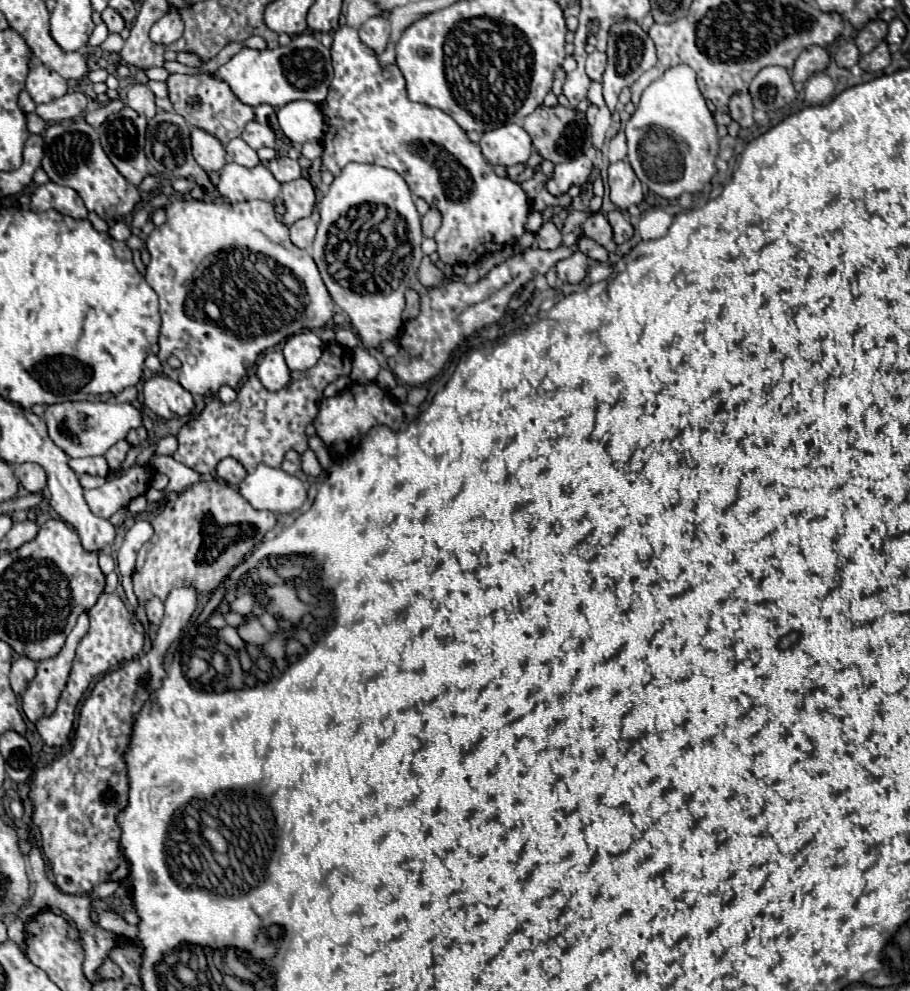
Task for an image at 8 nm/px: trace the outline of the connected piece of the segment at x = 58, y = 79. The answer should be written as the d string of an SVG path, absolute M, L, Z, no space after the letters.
M37 63L27 77L27 93L37 105L49 103L67 93L67 81L43 63Z

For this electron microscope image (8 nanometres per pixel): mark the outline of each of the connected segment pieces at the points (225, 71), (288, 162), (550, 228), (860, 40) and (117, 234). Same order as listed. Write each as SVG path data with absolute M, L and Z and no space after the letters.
M301 33L293 37L287 47L263 51L243 47L231 61L221 65L213 75L225 81L241 103L251 107L271 105L277 109L295 99L307 99L321 105L327 97L329 83L333 79L333 65L329 49L323 47L323 43L317 41L313 35Z
M275 157L271 163L269 163L269 169L273 171L273 175L281 181L281 183L289 183L293 179L299 179L301 177L301 165L289 157Z
M553 221L543 223L543 227L539 229L539 233L535 237L537 237L537 245L541 249L557 249L561 245L561 231L555 227Z
M877 19L877 21L871 21L867 23L855 37L855 45L859 47L861 55L867 55L871 53L887 35L887 23Z
M115 221L109 228L109 235L119 241L127 241L131 235L131 229L122 221Z

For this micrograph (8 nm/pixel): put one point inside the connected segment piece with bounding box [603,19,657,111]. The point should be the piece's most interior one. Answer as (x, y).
(630, 51)

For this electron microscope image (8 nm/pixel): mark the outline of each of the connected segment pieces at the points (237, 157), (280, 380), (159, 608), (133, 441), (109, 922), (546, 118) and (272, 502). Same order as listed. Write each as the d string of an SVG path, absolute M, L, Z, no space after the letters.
M241 137L233 139L227 145L227 155L229 155L229 159L233 159L235 163L239 163L243 167L257 167L261 163L259 157L257 157L257 153Z
M267 351L257 367L257 377L267 391L279 391L289 383L289 367L281 351Z
M151 597L147 603L145 603L145 611L147 611L147 617L153 625L159 625L161 619L163 619L163 601L159 597Z
M145 427L131 429L131 431L127 433L127 441L129 441L129 445L133 445L133 447L145 443L145 441L147 441L147 431L145 431Z
M103 911L103 913L99 913L99 927L103 927L103 929L107 929L107 931L113 931L113 933L119 933L119 935L123 935L123 937L129 937L129 939L133 939L135 935L137 935L137 929L133 927L133 925L127 925L125 921L123 921L123 917L119 917L119 915L115 915L113 911Z
M539 105L531 115L527 115L523 119L523 129L529 133L529 137L533 141L533 147L543 155L543 159L553 161L553 163L571 161L573 157L583 155L593 147L585 113L581 113L577 109L571 109L571 107Z
M257 465L257 469L253 473L249 473L237 485L237 491L253 509L267 509L267 511L273 511L273 513L299 511L301 505L307 499L307 487L301 479L285 473L283 469L275 469L275 467L267 467L267 465Z

